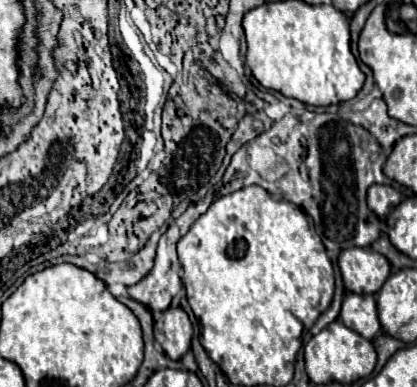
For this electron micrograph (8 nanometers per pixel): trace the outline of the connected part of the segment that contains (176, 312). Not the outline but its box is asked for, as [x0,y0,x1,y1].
[154,307,192,359]

